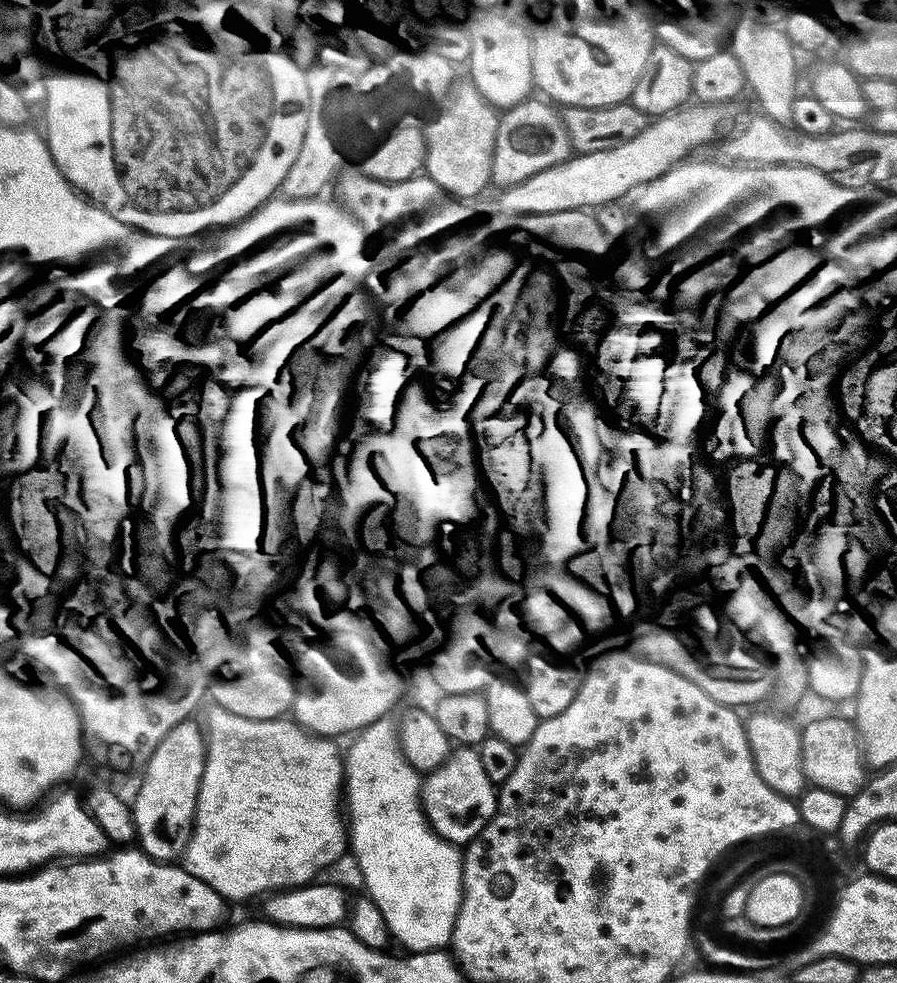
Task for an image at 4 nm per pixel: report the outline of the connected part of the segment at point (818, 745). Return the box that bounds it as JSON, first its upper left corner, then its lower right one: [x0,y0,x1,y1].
[800,716,866,798]

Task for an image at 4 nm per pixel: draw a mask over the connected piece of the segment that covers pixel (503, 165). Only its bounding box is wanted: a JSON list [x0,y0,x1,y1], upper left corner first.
[491,98,570,185]

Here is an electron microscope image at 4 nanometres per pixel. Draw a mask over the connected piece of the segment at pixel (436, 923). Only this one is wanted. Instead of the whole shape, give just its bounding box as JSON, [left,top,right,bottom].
[343,723,462,953]

